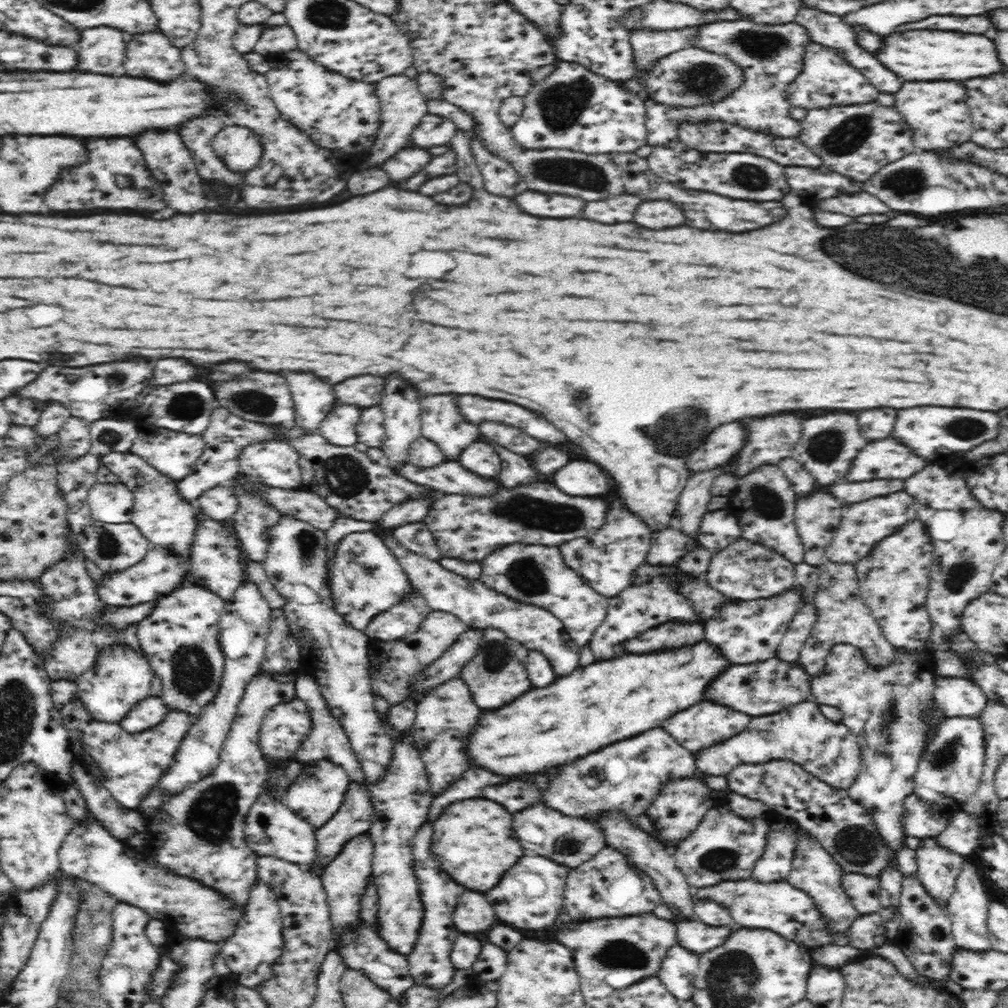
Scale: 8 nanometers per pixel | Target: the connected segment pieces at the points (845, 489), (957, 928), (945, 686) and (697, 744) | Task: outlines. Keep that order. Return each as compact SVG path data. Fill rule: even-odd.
M868 480L868 482L854 482L844 481L842 484L834 484L830 486L830 494L836 496L840 502L844 504L852 504L852 502L862 502L866 498L872 498L874 496L884 496L884 494L890 494L890 492L896 492L896 490L904 490L904 482L902 480Z
M966 861L955 880L954 892L950 896L948 913L951 918L951 933L957 948L964 948L974 952L987 951L990 946L990 934L988 934L987 916L989 914L990 896L984 888L984 880L980 876L981 869Z
M935 675L933 699L946 717L979 717L986 706L980 686L972 679Z
M700 702L700 704L694 704L694 708L686 708L686 710L678 712L674 718L666 720L666 724L660 724L660 726L666 728L666 732L670 732L670 736L674 736L678 740L678 744L682 744L694 755L696 752L702 752L704 748L718 744L718 740L728 740L730 736L742 732L748 726L748 722L750 722L750 716L746 716L746 714L734 712L720 704Z

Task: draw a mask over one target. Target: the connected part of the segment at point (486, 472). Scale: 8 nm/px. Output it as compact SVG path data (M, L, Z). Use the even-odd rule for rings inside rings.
M474 442L460 454L460 464L484 478L499 476L500 462L499 454L494 452L490 444L484 444L484 442Z

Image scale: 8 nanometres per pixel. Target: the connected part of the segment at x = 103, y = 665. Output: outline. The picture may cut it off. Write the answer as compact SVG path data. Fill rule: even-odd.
M124 643L99 650L96 662L75 680L79 699L94 719L119 723L136 704L150 697L155 672L142 653Z

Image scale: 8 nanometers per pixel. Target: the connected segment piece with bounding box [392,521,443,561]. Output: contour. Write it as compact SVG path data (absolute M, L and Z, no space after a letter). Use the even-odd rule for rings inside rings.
M423 521L398 526L392 530L392 535L404 548L416 554L423 554L432 561L440 561L443 557L434 540L434 534Z

